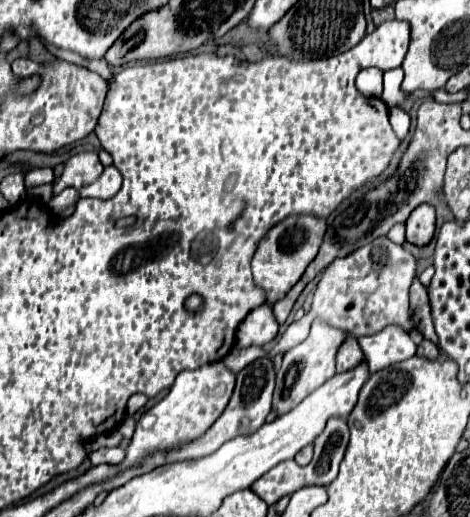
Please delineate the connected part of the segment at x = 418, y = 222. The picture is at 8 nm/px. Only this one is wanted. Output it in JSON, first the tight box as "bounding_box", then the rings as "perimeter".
{"bounding_box":[407,204,435,246],"perimeter":[[[421,204],[415,208],[407,220],[407,242],[415,246],[427,246],[435,234],[435,208],[431,204]]]}

